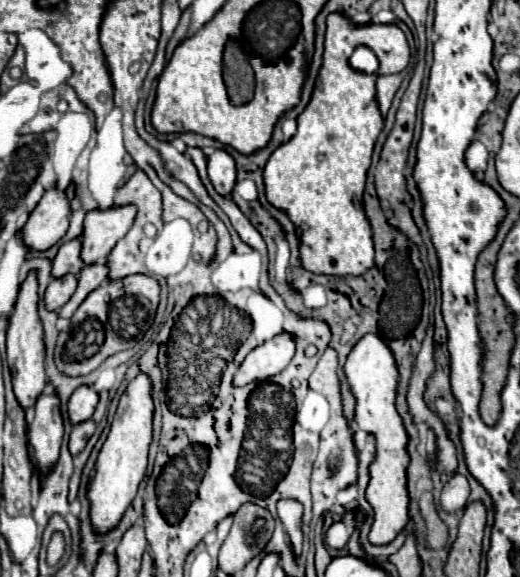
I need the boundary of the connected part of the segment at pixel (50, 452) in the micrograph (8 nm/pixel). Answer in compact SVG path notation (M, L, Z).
M42 393L34 405L34 421L30 423L30 443L34 445L36 469L48 473L58 459L64 437L64 419L60 413L60 397Z

